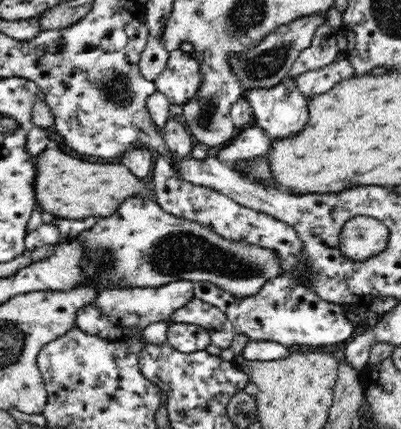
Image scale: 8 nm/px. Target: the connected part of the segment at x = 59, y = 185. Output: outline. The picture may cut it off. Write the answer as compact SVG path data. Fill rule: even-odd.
M53 146L43 150L36 157L35 199L45 218L52 216L83 220L89 216L105 218L119 210L119 206L131 196L155 198L153 183L139 178L121 163L101 163L85 161L68 155Z

